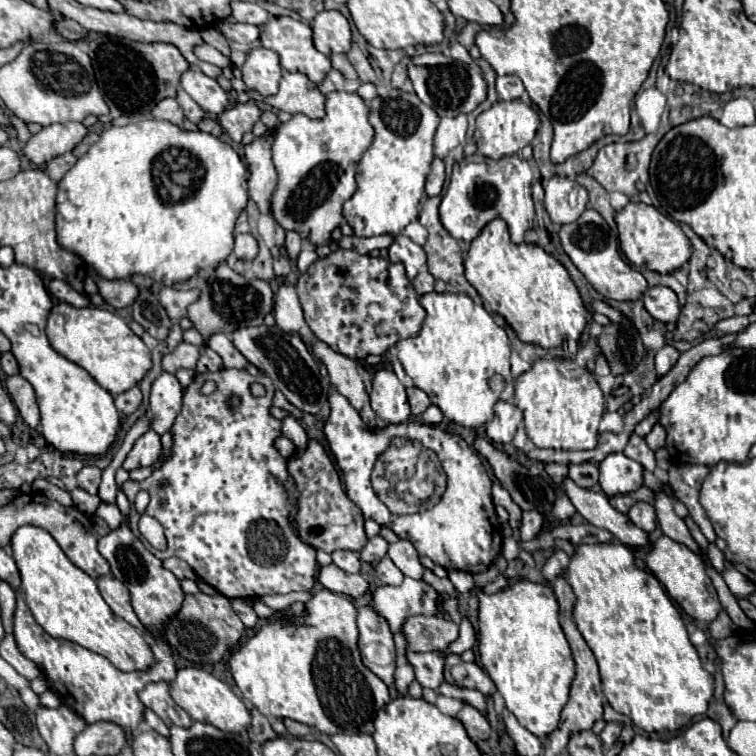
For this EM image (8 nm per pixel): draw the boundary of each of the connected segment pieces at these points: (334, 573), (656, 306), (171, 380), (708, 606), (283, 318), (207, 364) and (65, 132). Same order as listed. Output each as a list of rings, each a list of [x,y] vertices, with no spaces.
[[[336,564],[322,566],[318,580],[324,588],[328,588],[336,594],[346,594],[350,598],[358,598],[358,596],[366,594],[366,590],[370,588],[370,584],[366,582],[366,578],[362,574],[348,574],[344,570],[340,570]]]
[[[654,286],[654,288],[648,288],[644,292],[644,298],[642,298],[646,310],[660,322],[668,324],[668,322],[676,322],[678,320],[678,314],[680,314],[680,304],[678,304],[678,298],[674,294],[674,290],[666,288],[666,286]]]
[[[162,372],[154,380],[152,392],[150,392],[150,414],[154,418],[152,428],[158,434],[168,432],[170,426],[174,424],[174,418],[182,410],[182,394],[184,394],[184,388],[180,386],[174,374]]]
[[[660,536],[654,542],[652,550],[648,552],[646,562],[648,562],[648,568],[654,572],[654,576],[666,586],[668,594],[682,606],[682,610],[688,616],[692,616],[698,622],[712,622],[718,616],[718,612],[722,610],[718,594],[712,586],[710,576],[706,574],[706,566],[702,558],[696,556],[690,548],[686,548],[680,542],[670,540],[668,536]]]
[[[282,284],[274,296],[274,316],[280,330],[298,332],[304,326],[302,308],[294,284]]]
[[[209,347],[202,350],[196,365],[198,373],[215,372],[223,367],[222,359]]]
[[[64,122],[64,124],[50,124],[44,126],[38,134],[32,134],[30,140],[24,144],[24,156],[40,166],[50,162],[52,158],[70,152],[84,136],[88,128],[78,122]]]

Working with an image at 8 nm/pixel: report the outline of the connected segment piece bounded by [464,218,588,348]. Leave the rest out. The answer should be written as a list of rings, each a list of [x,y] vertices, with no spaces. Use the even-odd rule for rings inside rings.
[[[496,218],[490,224],[484,226],[478,238],[472,240],[470,250],[464,254],[464,268],[468,282],[478,290],[482,300],[500,316],[511,327],[522,342],[536,344],[542,348],[556,348],[562,346],[568,340],[578,342],[584,334],[584,328],[588,324],[586,316],[588,310],[580,298],[580,292],[576,284],[572,282],[568,270],[550,254],[546,254],[540,246],[534,244],[514,244],[508,236],[506,222]]]

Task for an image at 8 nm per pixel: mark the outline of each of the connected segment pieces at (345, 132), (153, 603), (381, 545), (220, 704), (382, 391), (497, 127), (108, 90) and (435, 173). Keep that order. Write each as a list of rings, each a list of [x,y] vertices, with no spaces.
[[[332,92],[322,120],[308,120],[294,114],[274,130],[272,160],[278,184],[270,200],[274,220],[286,230],[298,232],[314,248],[332,240],[332,230],[342,224],[342,204],[356,190],[356,164],[374,140],[374,128],[368,122],[368,108],[358,94]]]
[[[122,524],[118,530],[112,530],[108,536],[100,538],[98,540],[98,550],[106,558],[106,562],[110,564],[112,576],[116,580],[124,582],[126,588],[130,590],[134,612],[138,614],[142,624],[148,630],[152,630],[154,634],[158,634],[162,624],[172,614],[176,614],[180,610],[180,606],[182,606],[184,592],[180,588],[178,578],[172,572],[162,568],[160,560],[144,548],[144,544],[130,532],[130,528],[126,524]]]
[[[378,534],[378,536],[370,538],[368,544],[358,554],[360,554],[360,560],[376,566],[386,556],[386,552],[388,552],[388,542]]]
[[[182,668],[176,674],[176,680],[170,684],[172,698],[178,706],[182,706],[192,720],[206,722],[216,726],[218,730],[226,730],[232,734],[240,734],[250,728],[250,710],[246,704],[230,690],[228,684],[214,678],[212,674],[200,670],[200,668]]]
[[[378,370],[370,392],[372,410],[384,424],[402,424],[410,418],[406,388],[392,370]]]
[[[500,100],[476,118],[474,142],[476,142],[480,154],[484,154],[486,158],[498,160],[498,158],[504,158],[504,156],[518,154],[524,146],[528,146],[534,140],[538,126],[540,126],[540,118],[538,118],[538,114],[534,112],[532,106],[524,104],[522,100],[510,100],[510,102]]]
[[[92,36],[92,40],[88,40],[88,56],[94,64],[98,88],[110,106],[110,114],[100,118],[104,122],[118,116],[128,116],[132,120],[146,118],[162,98],[176,96],[180,76],[190,68],[182,52],[166,42],[134,42],[114,36]]]
[[[434,158],[432,162],[432,172],[428,174],[426,180],[426,196],[438,196],[444,186],[444,162],[440,158]]]

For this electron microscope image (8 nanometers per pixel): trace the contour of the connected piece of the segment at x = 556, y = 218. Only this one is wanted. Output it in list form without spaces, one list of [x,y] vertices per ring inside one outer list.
[[[554,176],[548,182],[544,182],[544,190],[544,208],[554,224],[570,224],[586,210],[588,192],[578,182]]]

